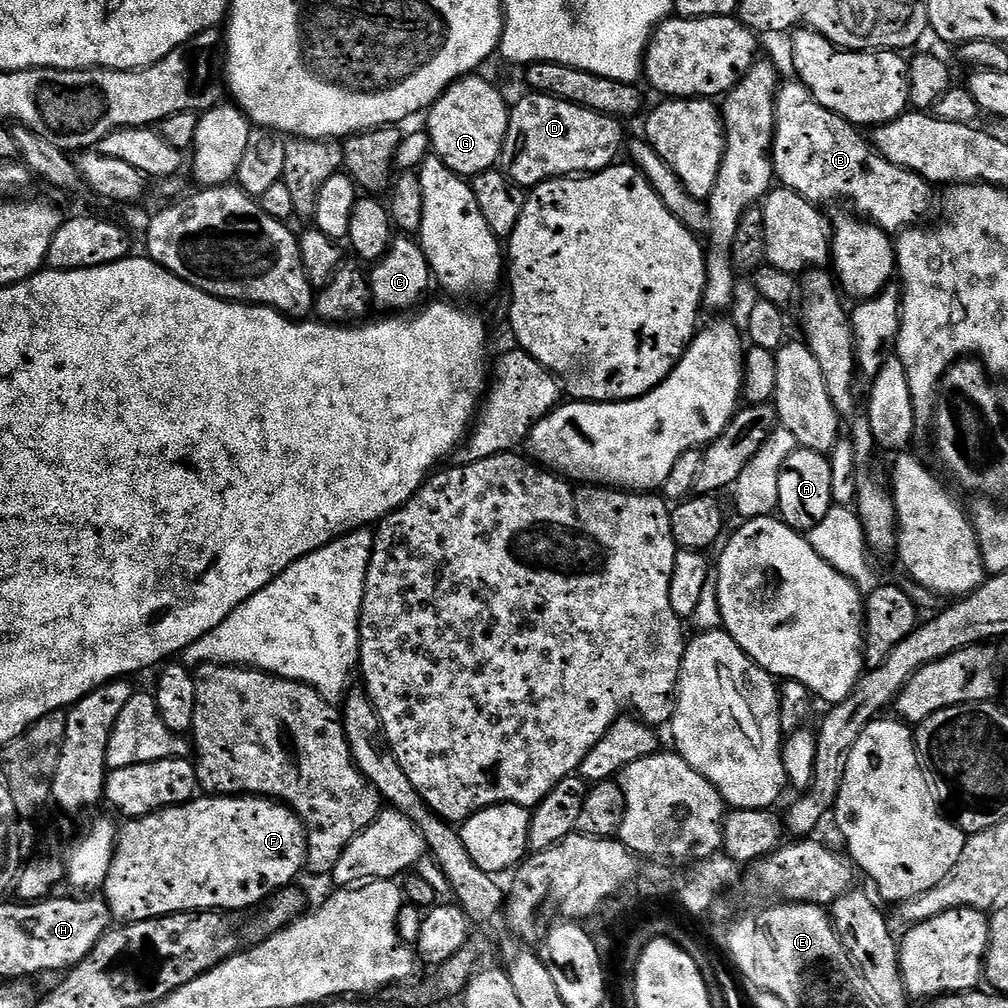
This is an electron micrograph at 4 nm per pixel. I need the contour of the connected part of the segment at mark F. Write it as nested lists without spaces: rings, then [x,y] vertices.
[[[247,794],[205,795],[174,808],[161,808],[149,816],[129,819],[124,825],[121,823],[116,850],[102,883],[102,896],[109,913],[115,919],[117,916],[120,922],[201,910],[223,910],[233,914],[243,908],[255,909],[278,890],[289,887],[295,881],[292,879],[305,871],[307,857],[308,838],[304,834],[304,823],[287,804]]]

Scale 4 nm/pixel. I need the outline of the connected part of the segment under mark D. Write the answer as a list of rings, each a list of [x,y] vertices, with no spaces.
[[[541,92],[527,95],[511,105],[508,133],[500,155],[502,171],[515,184],[531,190],[543,180],[600,172],[617,163],[616,155],[622,152],[625,143],[617,117],[559,100],[557,96],[544,96]]]

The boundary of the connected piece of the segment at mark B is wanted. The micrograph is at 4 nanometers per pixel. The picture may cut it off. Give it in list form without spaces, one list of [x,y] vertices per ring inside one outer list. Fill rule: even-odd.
[[[799,82],[781,83],[776,93],[776,133],[772,139],[772,171],[781,185],[794,190],[811,204],[825,206],[831,200],[845,200],[857,208],[861,217],[867,218],[889,234],[899,234],[909,226],[916,226],[932,208],[933,185],[917,172],[894,166],[882,158],[871,143],[859,136],[857,129],[838,114],[826,110],[810,94],[810,90]]]

